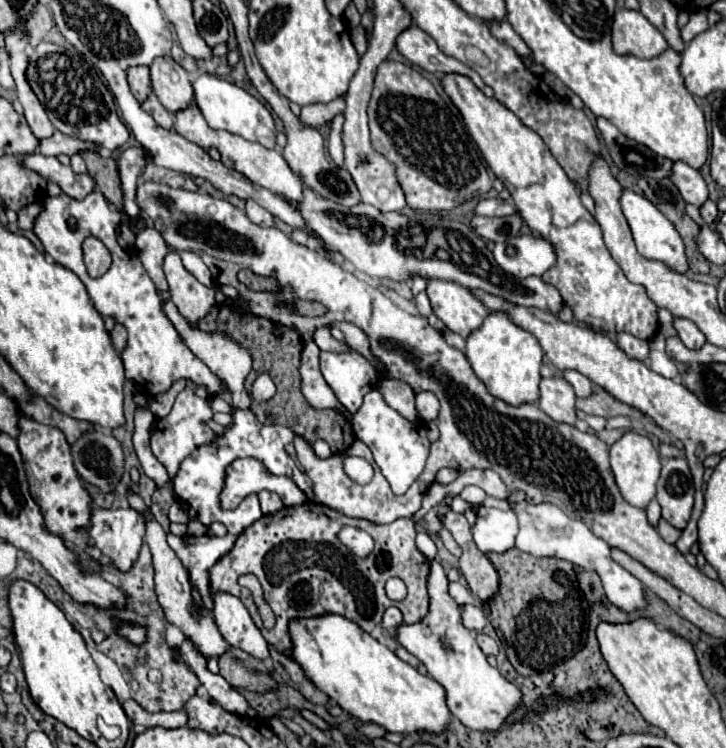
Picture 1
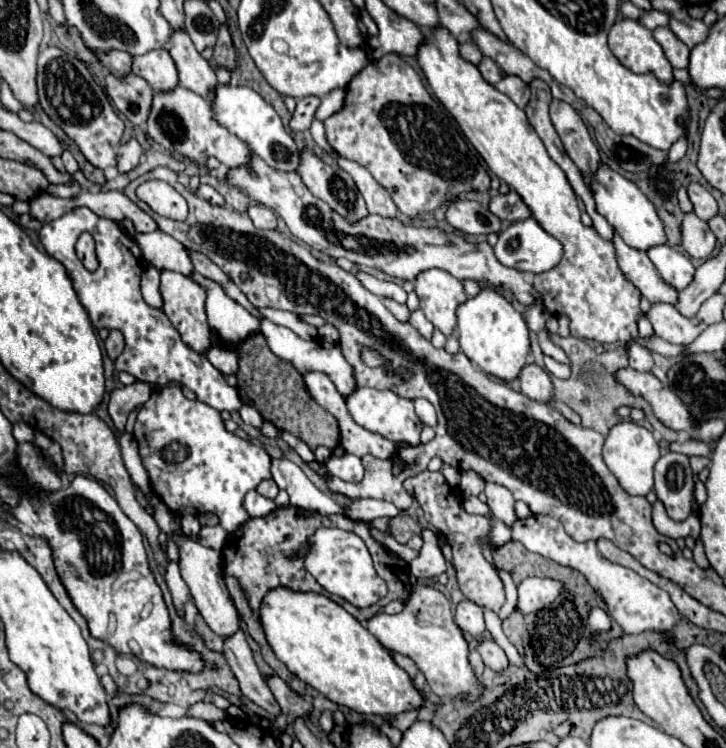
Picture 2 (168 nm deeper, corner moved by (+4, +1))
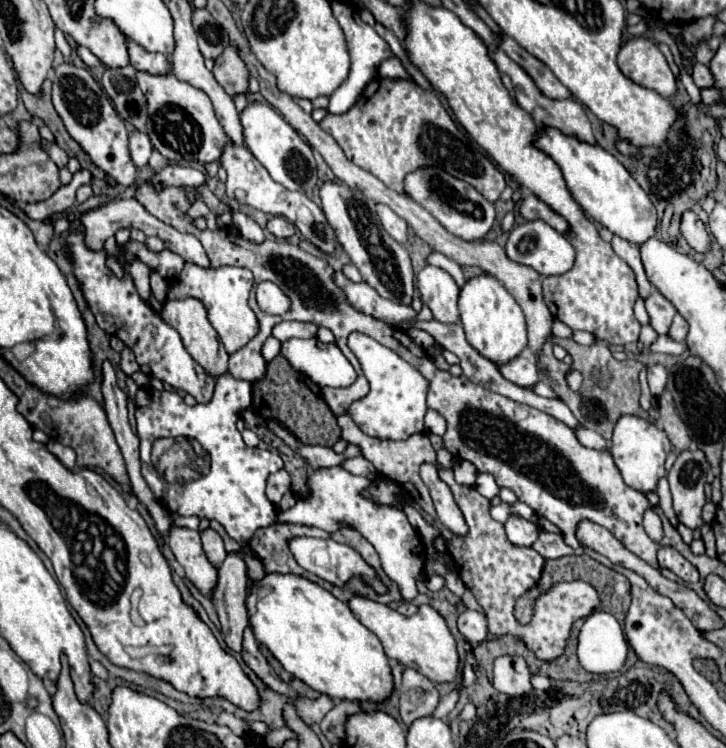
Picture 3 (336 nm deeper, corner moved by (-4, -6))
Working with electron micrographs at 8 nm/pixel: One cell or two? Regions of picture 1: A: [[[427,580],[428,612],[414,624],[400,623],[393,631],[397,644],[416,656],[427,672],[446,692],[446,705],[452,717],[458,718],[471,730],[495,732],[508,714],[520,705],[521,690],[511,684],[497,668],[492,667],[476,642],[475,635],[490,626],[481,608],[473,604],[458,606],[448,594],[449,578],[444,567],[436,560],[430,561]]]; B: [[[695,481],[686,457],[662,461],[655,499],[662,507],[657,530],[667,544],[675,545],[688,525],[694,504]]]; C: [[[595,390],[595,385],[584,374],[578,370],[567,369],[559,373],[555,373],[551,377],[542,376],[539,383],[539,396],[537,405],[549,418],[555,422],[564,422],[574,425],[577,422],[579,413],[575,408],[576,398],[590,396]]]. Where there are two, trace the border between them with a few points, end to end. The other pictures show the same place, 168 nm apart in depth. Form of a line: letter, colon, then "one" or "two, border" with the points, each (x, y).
A: two, border (461, 607), (460, 617), (462, 623), (475, 634)
B: two, border (661, 518), (672, 524), (682, 529)
C: two, border (558, 373), (570, 384), (577, 396)

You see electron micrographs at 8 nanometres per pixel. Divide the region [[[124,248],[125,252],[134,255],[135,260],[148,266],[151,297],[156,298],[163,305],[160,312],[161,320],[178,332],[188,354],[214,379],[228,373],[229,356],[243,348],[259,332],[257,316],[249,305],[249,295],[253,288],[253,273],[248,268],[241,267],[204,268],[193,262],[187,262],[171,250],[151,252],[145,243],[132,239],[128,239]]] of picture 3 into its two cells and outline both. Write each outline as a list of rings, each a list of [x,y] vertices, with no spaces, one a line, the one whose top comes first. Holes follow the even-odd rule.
[[[128,239],[124,248],[125,252],[134,255],[135,260],[148,266],[151,297],[156,298],[162,305],[170,300],[183,298],[194,298],[204,304],[208,321],[216,330],[229,356],[243,348],[258,334],[258,319],[249,305],[249,295],[253,288],[253,273],[248,268],[230,266],[217,269],[204,268],[193,262],[187,262],[171,250],[151,252],[145,243],[132,239]]]
[[[194,298],[170,300],[163,304],[160,317],[168,326],[171,326],[178,332],[188,354],[192,356],[193,360],[196,360],[197,364],[200,364],[200,366],[204,368],[208,375],[216,379],[228,373],[229,355],[218,338],[219,336],[216,330],[214,330],[212,324],[208,321],[207,310],[204,309],[204,304],[202,304],[200,300]]]

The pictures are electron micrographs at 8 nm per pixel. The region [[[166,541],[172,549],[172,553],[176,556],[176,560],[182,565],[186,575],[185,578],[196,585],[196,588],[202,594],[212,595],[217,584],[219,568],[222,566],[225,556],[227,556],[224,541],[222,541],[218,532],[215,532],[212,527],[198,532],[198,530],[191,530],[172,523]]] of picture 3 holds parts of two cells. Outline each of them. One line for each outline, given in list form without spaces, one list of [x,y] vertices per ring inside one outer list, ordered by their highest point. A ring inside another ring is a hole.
[[[172,523],[166,541],[176,560],[182,565],[185,578],[196,585],[202,594],[212,595],[219,569],[209,563],[201,547],[200,532]]]
[[[212,527],[202,530],[200,536],[201,547],[208,557],[209,563],[212,563],[213,567],[219,569],[224,562],[225,556],[227,556],[224,541],[222,541],[221,536]]]

